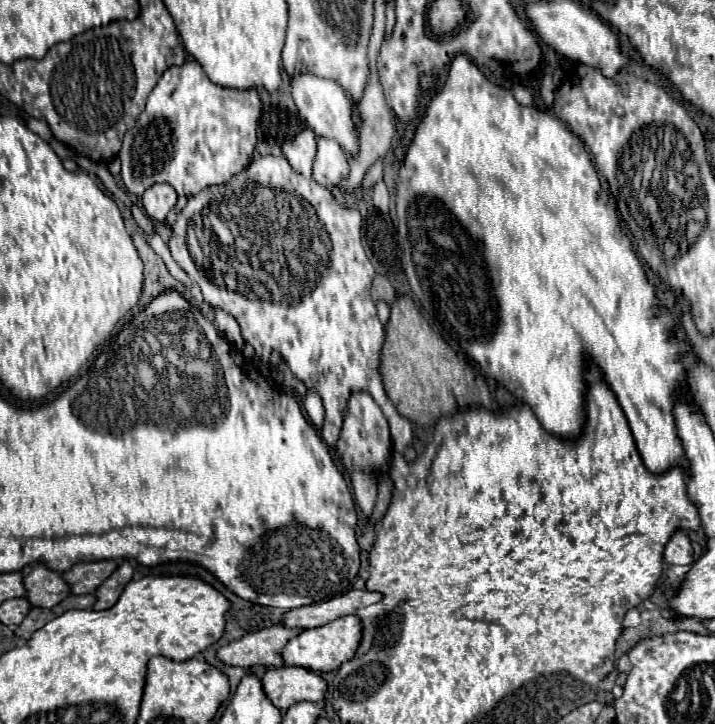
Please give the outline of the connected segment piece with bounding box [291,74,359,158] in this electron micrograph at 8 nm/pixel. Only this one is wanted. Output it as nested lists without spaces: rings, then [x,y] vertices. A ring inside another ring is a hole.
[[[299,74],[291,78],[291,88],[293,88],[293,100],[297,104],[299,114],[307,120],[307,124],[315,130],[315,134],[335,140],[349,158],[357,158],[359,156],[359,132],[355,128],[357,124],[355,110],[351,106],[351,100],[345,96],[343,88],[339,88],[335,80],[327,80],[327,78],[319,78],[311,74]]]

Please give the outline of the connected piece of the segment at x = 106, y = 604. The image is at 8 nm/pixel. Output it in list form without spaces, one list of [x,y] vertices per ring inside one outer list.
[[[121,562],[119,568],[97,588],[95,592],[95,610],[109,610],[121,596],[123,588],[127,586],[127,582],[133,578],[133,568],[129,562]]]

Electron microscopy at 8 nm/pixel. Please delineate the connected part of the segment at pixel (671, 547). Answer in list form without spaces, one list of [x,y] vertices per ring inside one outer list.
[[[677,530],[669,538],[665,552],[663,552],[663,560],[667,564],[691,564],[693,562],[693,548],[685,530]]]

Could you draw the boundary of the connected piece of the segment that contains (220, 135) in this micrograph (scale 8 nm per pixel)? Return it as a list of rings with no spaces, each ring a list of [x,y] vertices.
[[[185,62],[183,66],[171,66],[161,76],[153,92],[149,94],[145,110],[139,114],[135,126],[125,132],[121,160],[121,180],[129,194],[143,196],[143,192],[157,184],[167,182],[175,186],[179,194],[191,196],[211,184],[225,184],[231,176],[239,174],[247,164],[257,144],[257,120],[261,116],[261,98],[255,90],[233,90],[213,84],[205,70],[197,62]]]

